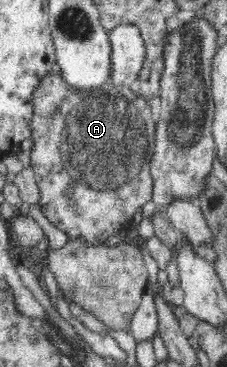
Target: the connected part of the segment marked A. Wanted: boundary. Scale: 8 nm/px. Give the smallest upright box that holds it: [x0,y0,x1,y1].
[29,72,155,246]

